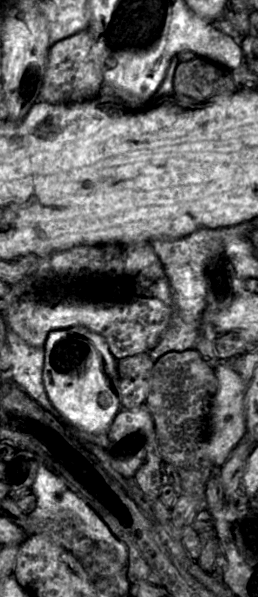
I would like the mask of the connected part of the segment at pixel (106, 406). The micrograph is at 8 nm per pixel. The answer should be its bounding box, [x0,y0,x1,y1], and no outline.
[43,327,122,436]

